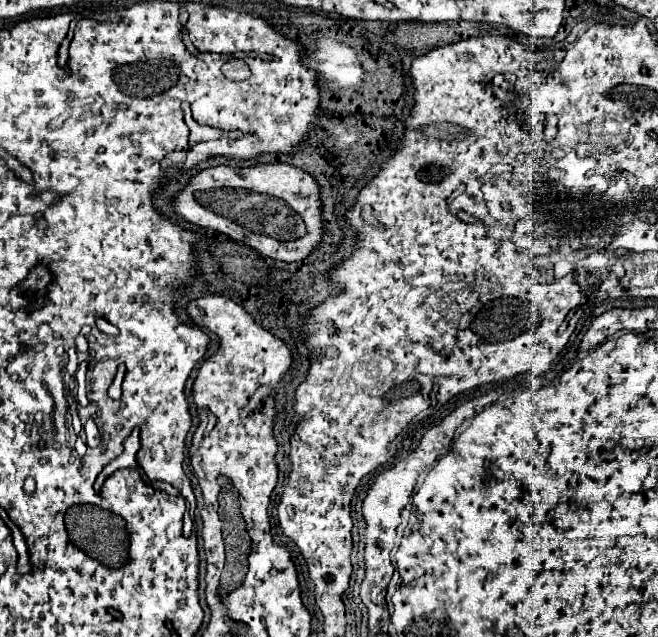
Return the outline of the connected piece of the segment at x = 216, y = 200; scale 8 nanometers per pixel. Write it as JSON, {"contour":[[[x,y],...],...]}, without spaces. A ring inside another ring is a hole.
{"contour":[[[264,162],[248,168],[218,164],[200,170],[174,196],[172,208],[186,222],[218,230],[274,260],[302,260],[322,238],[318,186],[310,174],[290,164]]]}

